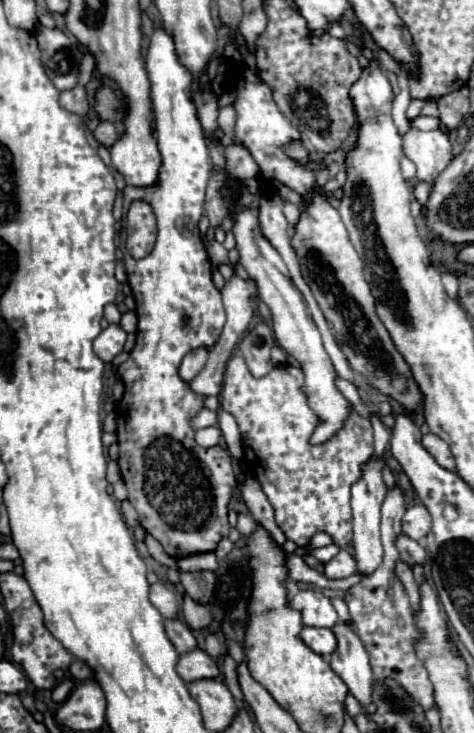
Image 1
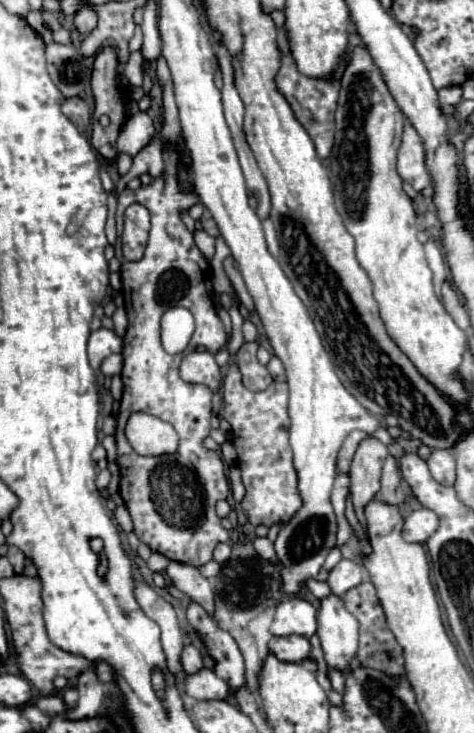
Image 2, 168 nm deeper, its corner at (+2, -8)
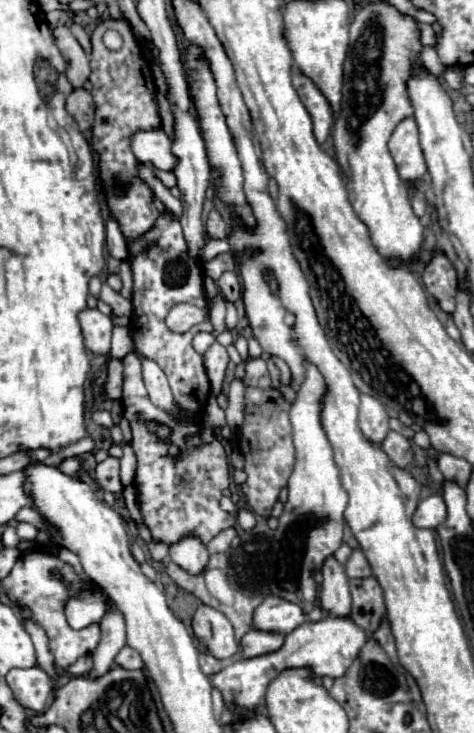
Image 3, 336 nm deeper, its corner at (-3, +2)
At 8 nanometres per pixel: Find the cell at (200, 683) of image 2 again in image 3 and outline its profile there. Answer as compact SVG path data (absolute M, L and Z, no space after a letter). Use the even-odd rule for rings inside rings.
M326 616L318 622L304 622L296 630L284 636L284 648L256 656L246 660L234 660L228 664L222 672L212 676L212 686L216 686L228 702L232 702L236 708L242 710L256 710L266 694L268 684L284 670L288 668L310 668L314 676L330 676L340 678L348 670L348 666L356 660L360 654L360 648L366 644L368 636L364 628L360 628L352 618L348 616Z

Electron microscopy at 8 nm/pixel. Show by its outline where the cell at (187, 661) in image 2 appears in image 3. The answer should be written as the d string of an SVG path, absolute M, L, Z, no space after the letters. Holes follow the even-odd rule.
M206 652L200 654L200 668L202 668L202 672L204 672L206 676L214 676L214 674L220 672L226 664L228 664L226 660L216 660L214 656L210 656L210 654L206 654Z

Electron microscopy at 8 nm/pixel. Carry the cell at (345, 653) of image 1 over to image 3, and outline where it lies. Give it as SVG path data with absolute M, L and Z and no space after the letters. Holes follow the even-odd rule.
M328 556L328 560L324 560L322 566L322 576L324 576L320 586L322 608L332 616L348 616L352 608L352 598L344 566L334 556Z

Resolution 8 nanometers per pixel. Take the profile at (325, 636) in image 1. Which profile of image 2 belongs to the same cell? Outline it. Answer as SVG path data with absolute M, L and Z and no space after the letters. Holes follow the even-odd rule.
M285 636L273 638L269 642L269 652L283 662L305 662L311 656L311 642L303 636Z

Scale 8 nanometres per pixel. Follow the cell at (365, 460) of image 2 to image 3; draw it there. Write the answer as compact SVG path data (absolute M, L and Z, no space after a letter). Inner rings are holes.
M360 394L360 428L372 442L382 442L390 430L388 414L374 396Z

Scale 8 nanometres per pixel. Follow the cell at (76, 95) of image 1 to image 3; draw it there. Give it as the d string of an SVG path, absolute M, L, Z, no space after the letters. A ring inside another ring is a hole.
M74 90L66 100L66 110L76 118L80 132L86 132L92 128L94 122L94 100L90 92L86 90Z

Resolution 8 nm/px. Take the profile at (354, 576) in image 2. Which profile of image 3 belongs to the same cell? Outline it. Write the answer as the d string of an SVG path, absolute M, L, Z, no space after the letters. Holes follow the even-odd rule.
M354 550L344 568L346 568L348 578L368 578L368 576L372 576L370 564L368 564L368 560L364 558L362 550Z

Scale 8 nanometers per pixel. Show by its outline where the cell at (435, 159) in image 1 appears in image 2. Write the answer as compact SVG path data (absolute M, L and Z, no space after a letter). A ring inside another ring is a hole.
M405 122L403 142L397 152L397 172L417 192L421 192L423 188L427 188L431 184L431 174L427 170L425 156L427 156L427 152L423 150L423 140L419 138L419 134L411 126L411 122Z

